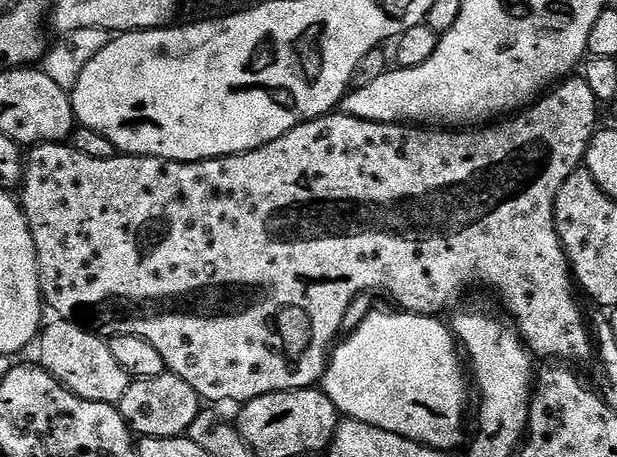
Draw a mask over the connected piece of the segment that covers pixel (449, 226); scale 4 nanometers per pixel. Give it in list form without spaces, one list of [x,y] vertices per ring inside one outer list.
[[[569,77],[564,81],[558,82],[552,90],[542,94],[540,98],[530,103],[528,107],[516,112],[512,117],[506,118],[504,121],[494,122],[492,125],[482,126],[480,129],[422,129],[417,125],[372,123],[371,121],[357,119],[353,115],[330,113],[321,116],[320,119],[309,119],[306,123],[300,123],[295,129],[283,133],[283,137],[279,137],[275,141],[271,141],[254,151],[248,151],[242,155],[225,155],[221,159],[204,159],[198,163],[176,163],[175,161],[156,159],[155,157],[122,155],[120,153],[114,154],[112,156],[114,159],[109,159],[110,157],[90,159],[84,152],[75,151],[72,146],[62,145],[60,143],[39,143],[30,146],[28,148],[29,155],[27,151],[23,159],[23,178],[19,183],[19,192],[21,191],[21,199],[19,195],[19,206],[22,213],[25,214],[25,220],[28,221],[29,228],[31,229],[31,237],[35,241],[37,272],[39,273],[39,281],[41,282],[41,298],[44,306],[48,310],[50,307],[54,311],[54,316],[57,319],[66,319],[69,323],[78,323],[86,331],[92,331],[94,335],[100,335],[102,337],[134,335],[140,339],[147,340],[151,345],[151,349],[155,349],[155,353],[159,353],[159,357],[165,363],[166,372],[179,376],[195,391],[198,399],[204,401],[206,404],[237,403],[236,405],[244,405],[252,401],[252,399],[258,399],[276,391],[303,391],[320,384],[325,373],[326,362],[331,354],[331,348],[334,346],[335,340],[341,331],[343,313],[351,305],[351,301],[355,301],[361,295],[374,293],[373,291],[382,291],[383,294],[390,295],[401,306],[398,308],[402,312],[437,317],[442,314],[440,311],[445,311],[452,303],[459,302],[461,294],[472,283],[482,283],[483,286],[497,291],[498,297],[505,302],[506,309],[513,314],[513,319],[517,322],[517,327],[515,326],[516,334],[519,336],[521,342],[525,344],[530,356],[537,358],[538,355],[539,358],[545,359],[541,361],[561,361],[557,359],[566,359],[569,363],[577,363],[580,359],[588,357],[589,341],[587,339],[587,331],[583,327],[583,321],[579,317],[579,311],[575,307],[575,299],[573,297],[575,283],[571,278],[569,261],[565,257],[565,250],[557,240],[557,230],[553,228],[553,206],[555,205],[555,197],[559,193],[563,181],[567,181],[567,177],[571,177],[582,166],[585,150],[595,133],[595,128],[598,126],[596,123],[599,104],[595,96],[591,93],[589,86],[585,84],[584,78],[573,78]]]

